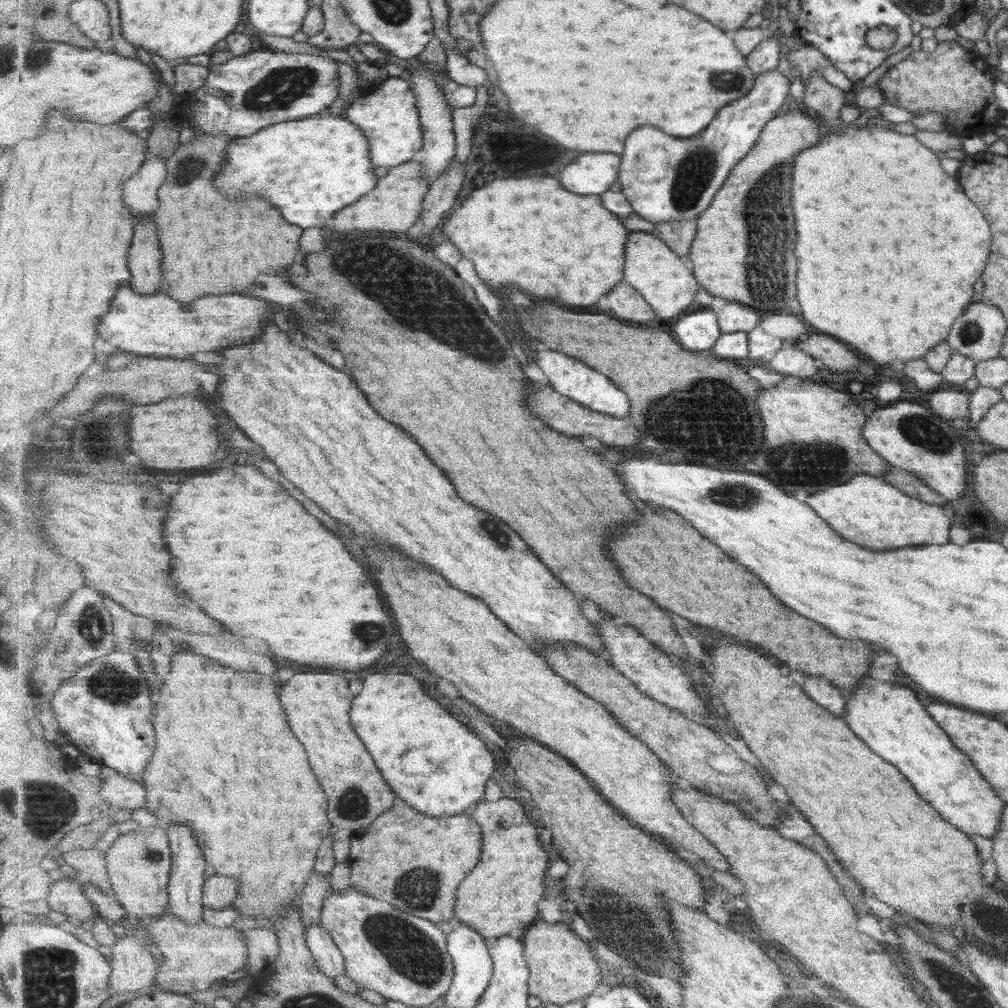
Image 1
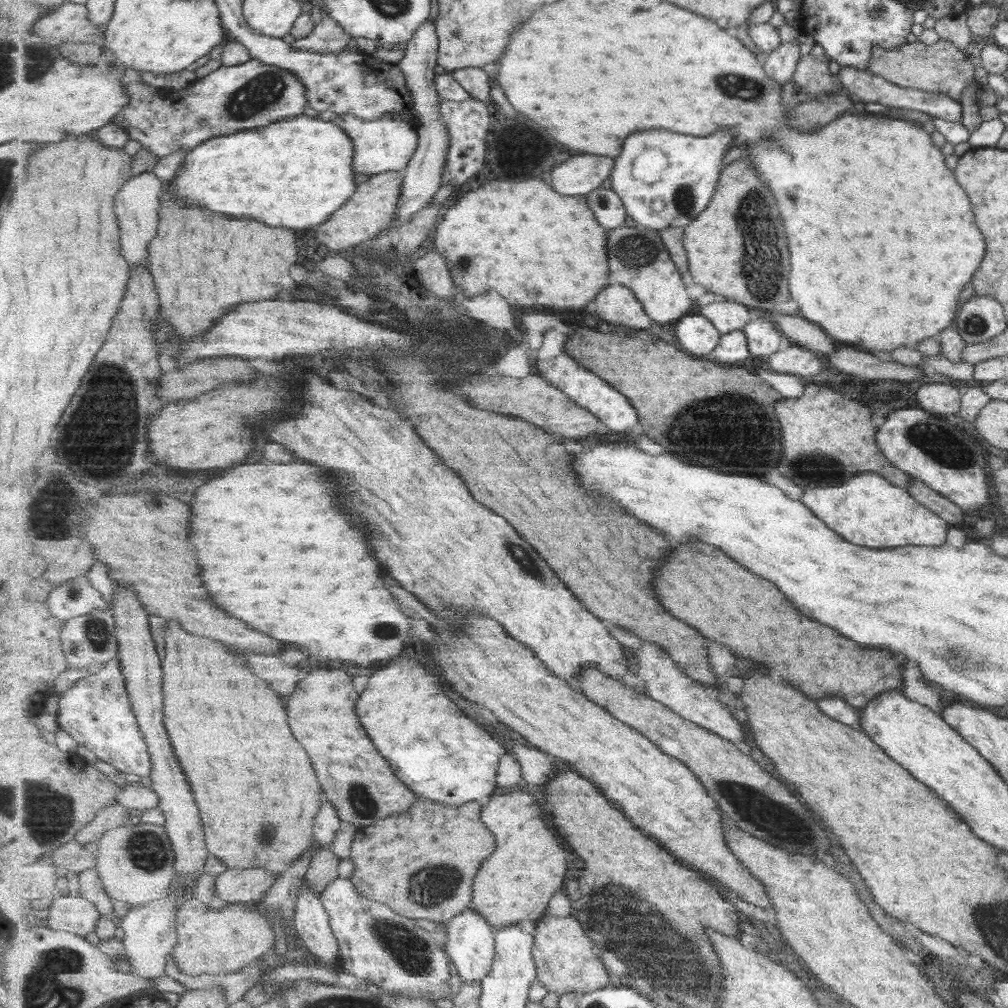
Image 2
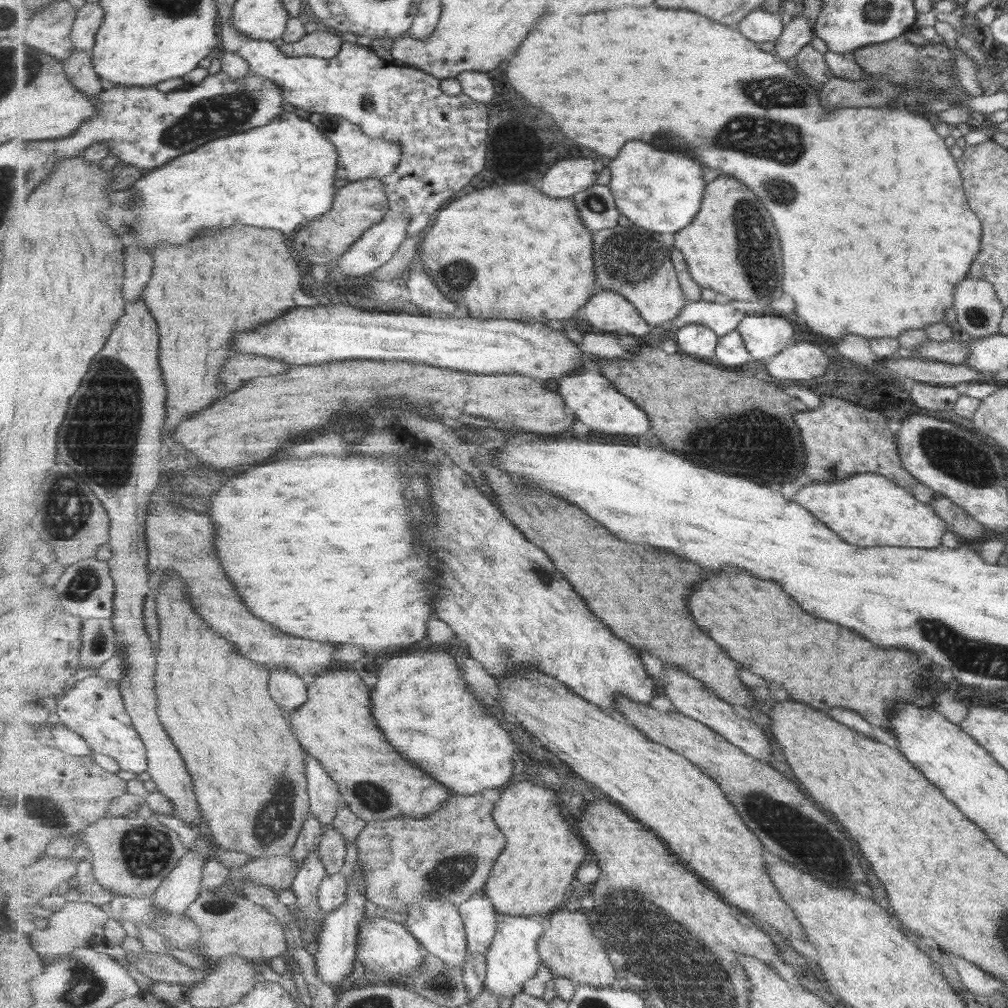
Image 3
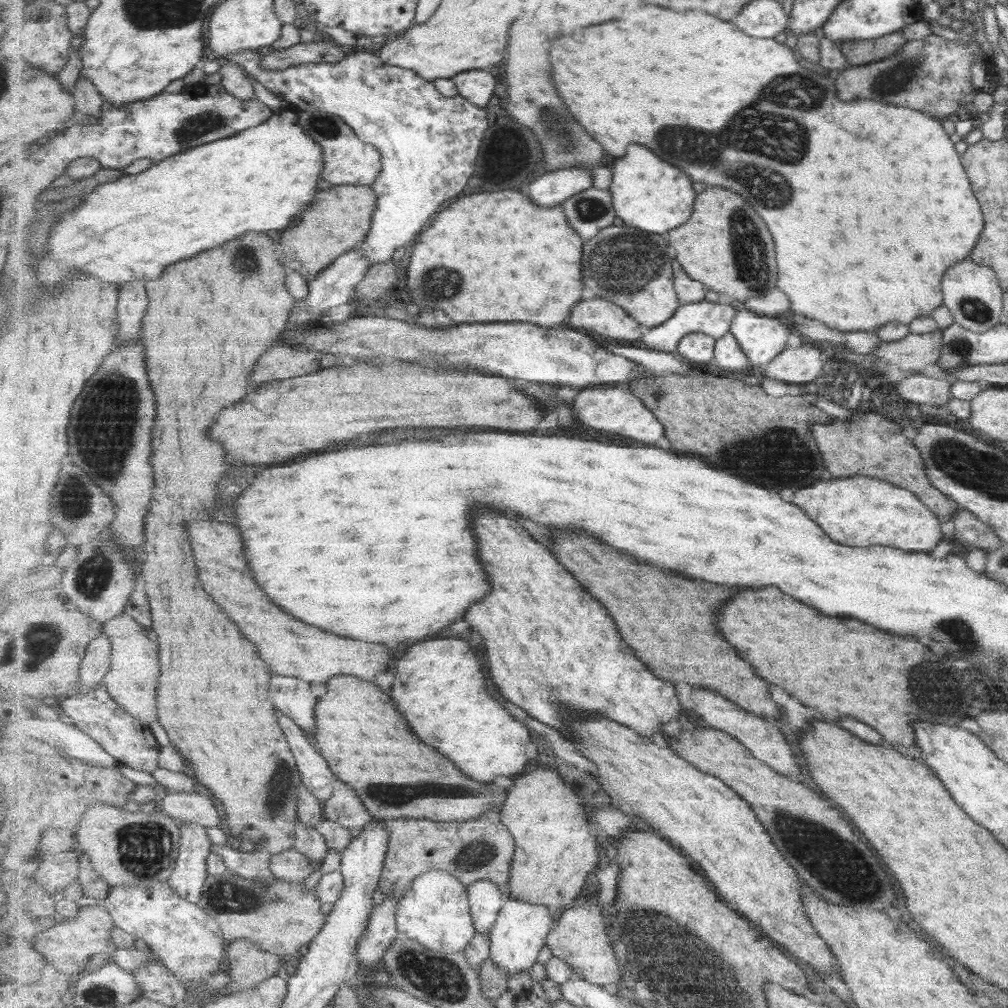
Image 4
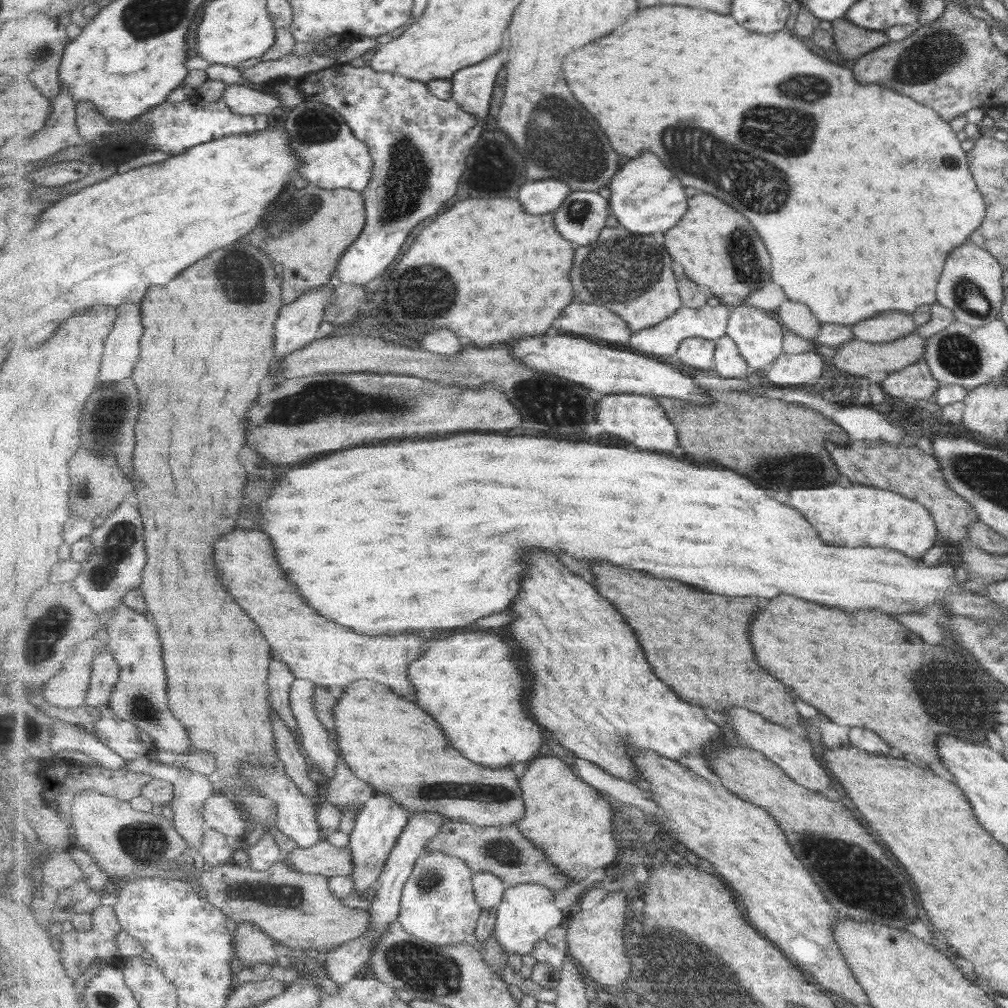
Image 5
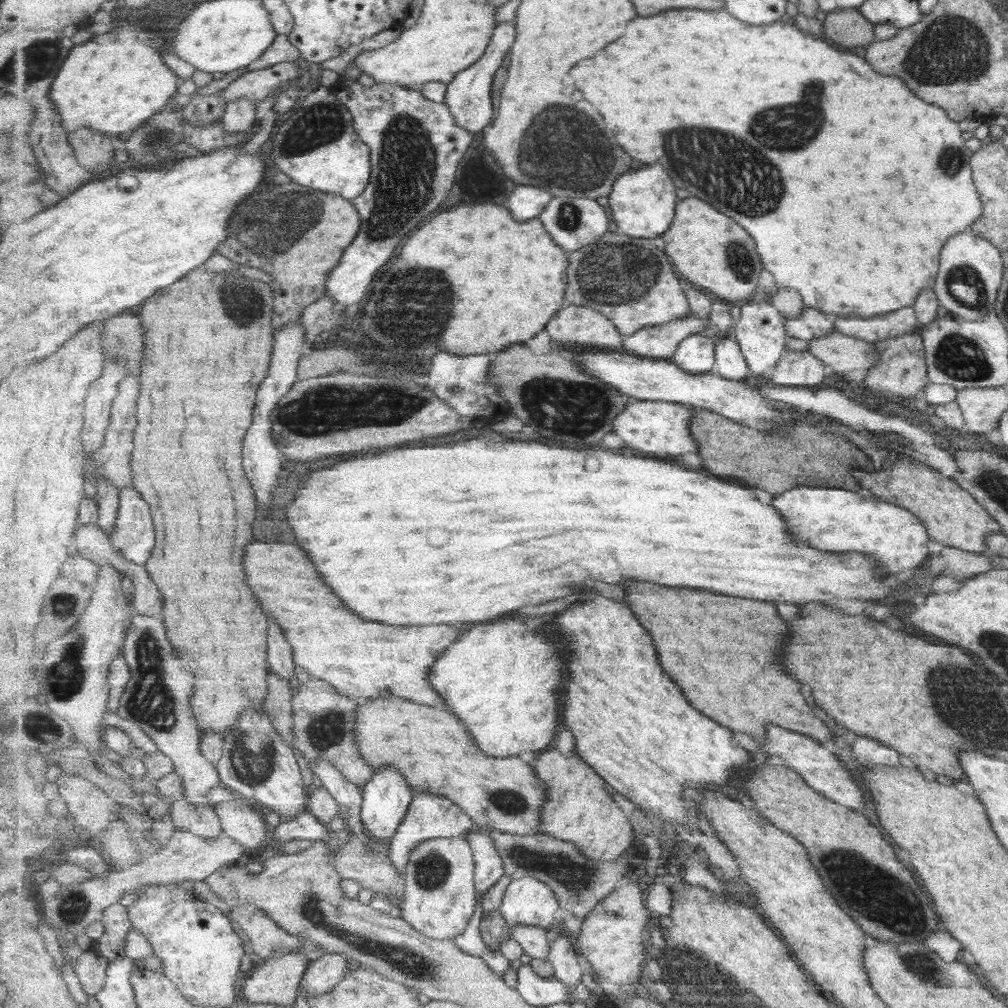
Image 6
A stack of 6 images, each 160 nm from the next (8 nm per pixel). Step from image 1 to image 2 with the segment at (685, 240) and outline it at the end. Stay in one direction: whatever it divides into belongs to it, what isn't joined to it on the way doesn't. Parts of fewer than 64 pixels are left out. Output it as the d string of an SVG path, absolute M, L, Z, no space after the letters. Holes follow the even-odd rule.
M685 227L666 228L657 232L663 238L665 246L668 248L672 259L676 262L685 282L687 282L692 299L695 301L698 296L703 294L704 289L694 281L690 272L688 252L683 239L685 237Z

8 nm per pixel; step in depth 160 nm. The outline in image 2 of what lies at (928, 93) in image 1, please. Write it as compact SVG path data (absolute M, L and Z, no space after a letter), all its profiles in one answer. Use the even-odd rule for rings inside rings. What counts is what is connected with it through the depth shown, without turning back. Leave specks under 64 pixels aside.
M939 39L933 44L923 44L922 42L915 41L913 43L905 43L896 48L881 48L872 46L870 50L870 59L868 66L865 70L875 76L880 76L883 80L897 85L901 88L914 88L922 90L923 92L935 92L944 94L953 100L959 102L959 96L963 92L963 88L973 82L975 86L978 86L977 82L973 79L973 65L963 55L963 52L959 51L950 41L945 39Z

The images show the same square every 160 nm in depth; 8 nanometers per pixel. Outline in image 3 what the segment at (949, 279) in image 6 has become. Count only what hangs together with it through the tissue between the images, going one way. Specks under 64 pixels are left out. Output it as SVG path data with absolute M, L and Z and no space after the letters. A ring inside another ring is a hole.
M961 280L953 290L952 306L961 336L977 339L998 334L1002 306L986 280Z

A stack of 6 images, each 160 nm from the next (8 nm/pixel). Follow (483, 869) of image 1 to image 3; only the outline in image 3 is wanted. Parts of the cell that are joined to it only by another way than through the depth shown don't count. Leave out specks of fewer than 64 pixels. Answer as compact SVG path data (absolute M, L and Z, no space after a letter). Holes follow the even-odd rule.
M531 781L511 783L500 792L492 815L497 827L505 834L508 843L501 856L496 860L492 875L485 886L485 893L493 903L498 914L509 916L531 916L546 919L559 910L569 896L569 886L575 882L576 872L589 855L583 838L579 836L561 812L561 798L557 791L533 784Z

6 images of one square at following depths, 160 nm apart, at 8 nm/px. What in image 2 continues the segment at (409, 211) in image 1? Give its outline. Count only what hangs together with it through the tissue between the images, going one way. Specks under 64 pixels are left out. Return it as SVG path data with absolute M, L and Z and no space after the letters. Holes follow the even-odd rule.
M389 171L378 175L371 175L369 179L358 184L356 194L335 212L331 219L314 228L315 239L321 246L331 250L347 250L351 246L363 247L367 242L375 239L381 230L390 228L395 221L397 205L402 196L404 175L402 171Z

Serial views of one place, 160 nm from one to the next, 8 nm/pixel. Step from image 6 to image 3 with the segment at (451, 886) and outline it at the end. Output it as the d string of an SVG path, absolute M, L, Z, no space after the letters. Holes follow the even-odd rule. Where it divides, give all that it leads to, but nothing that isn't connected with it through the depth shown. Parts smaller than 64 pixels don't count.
M422 898L408 910L405 926L420 940L423 948L453 968L463 966L468 954L465 923L457 904L450 900Z

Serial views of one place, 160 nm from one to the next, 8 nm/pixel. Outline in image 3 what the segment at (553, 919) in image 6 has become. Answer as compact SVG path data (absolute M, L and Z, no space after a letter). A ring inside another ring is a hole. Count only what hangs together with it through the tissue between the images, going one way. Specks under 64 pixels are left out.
M500 914L496 920L496 935L486 954L488 973L486 988L500 1001L524 992L524 985L533 979L542 965L538 940L544 935L547 924L543 918Z

